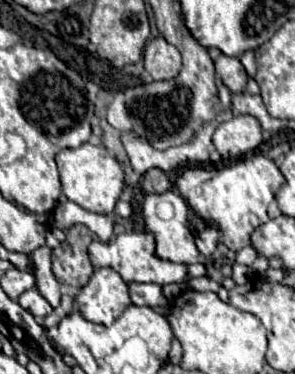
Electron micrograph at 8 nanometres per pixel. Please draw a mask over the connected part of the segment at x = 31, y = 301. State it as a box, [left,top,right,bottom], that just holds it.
[18,289,52,317]

